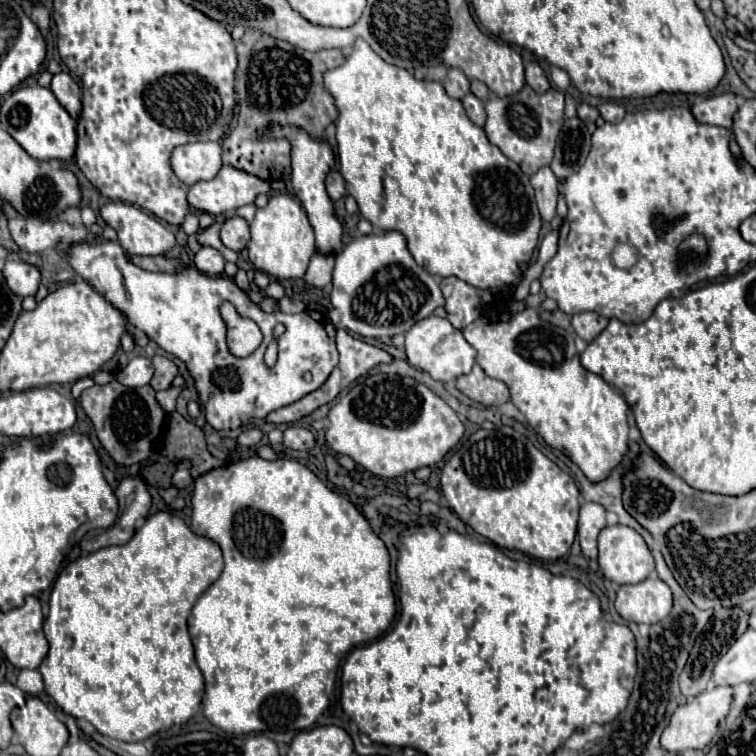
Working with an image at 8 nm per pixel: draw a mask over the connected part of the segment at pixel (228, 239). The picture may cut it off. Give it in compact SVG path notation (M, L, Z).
M233 216L233 218L225 220L225 224L221 226L221 242L227 248L235 250L235 252L243 250L245 244L249 242L249 226L247 226L247 222L243 218L239 218L239 216Z

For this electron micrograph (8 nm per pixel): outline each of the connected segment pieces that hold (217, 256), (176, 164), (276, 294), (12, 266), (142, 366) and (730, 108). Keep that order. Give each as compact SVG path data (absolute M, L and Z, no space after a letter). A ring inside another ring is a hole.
M203 246L195 254L195 266L197 266L197 270L201 270L207 276L221 276L223 266L225 266L225 258L223 258L223 254L219 250Z
M219 142L183 144L171 154L171 168L187 186L193 186L199 180L211 180L219 172L221 164Z
M272 281L269 286L262 289L262 295L266 297L275 298L277 300L285 296L285 290L283 285L280 282Z
M11 258L5 262L3 274L7 278L9 288L17 294L17 296L35 296L41 284L41 272L39 268L19 260L19 258Z
M133 358L127 366L117 372L117 380L127 388L139 388L149 384L153 378L153 364L149 358Z
M733 92L709 96L709 98L703 98L699 104L691 106L691 112L699 122L723 126L727 130L731 130L731 120L737 110L739 110L739 104L737 104L737 96Z

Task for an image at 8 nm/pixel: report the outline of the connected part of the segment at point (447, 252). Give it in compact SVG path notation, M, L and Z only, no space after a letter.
M357 40L353 50L349 52L349 56L345 58L345 62L335 70L325 72L325 88L333 94L335 104L339 108L339 118L337 118L339 172L345 178L347 194L351 194L357 200L357 206L359 206L359 212L363 214L363 218L367 218L379 230L399 230L407 238L409 250L411 250L411 256L415 258L415 262L433 276L435 274L441 278L455 276L455 278L463 280L465 284L479 288L479 290L511 286L523 278L525 270L521 266L527 266L531 262L533 250L539 244L539 230L541 230L541 222L543 222L537 202L535 202L535 190L531 188L529 176L515 162L505 158L503 152L487 140L485 130L481 126L473 124L467 118L461 102L447 96L443 84L429 82L429 80L415 80L407 70L383 62L365 40Z

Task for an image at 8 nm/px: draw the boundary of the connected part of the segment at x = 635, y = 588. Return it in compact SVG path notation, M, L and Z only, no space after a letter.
M647 578L639 584L621 586L615 598L615 610L627 622L655 624L671 612L671 590L659 578Z

